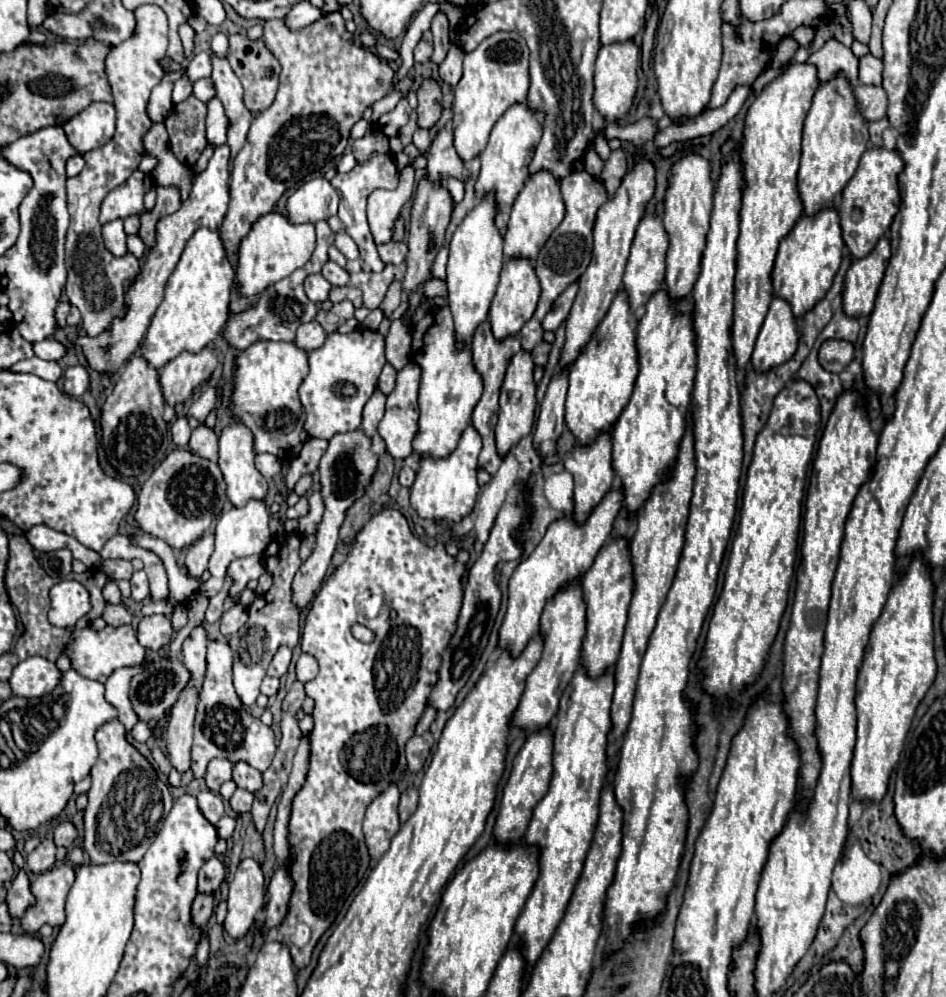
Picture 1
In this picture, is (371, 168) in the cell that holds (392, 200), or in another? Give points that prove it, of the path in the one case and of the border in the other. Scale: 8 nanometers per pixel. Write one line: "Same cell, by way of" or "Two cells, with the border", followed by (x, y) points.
Two cells, with the border (377, 246), (374, 243), (367, 220), (367, 200), (375, 190), (396, 189), (399, 185), (399, 170)

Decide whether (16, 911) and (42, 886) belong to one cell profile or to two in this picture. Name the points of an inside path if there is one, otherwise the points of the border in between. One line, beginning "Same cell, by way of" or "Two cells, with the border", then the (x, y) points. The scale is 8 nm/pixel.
Two cells, with the border (21, 919), (26, 914), (26, 911), (30, 907), (36, 905), (37, 903), (37, 899), (36, 897), (34, 897), (34, 892), (32, 891), (32, 877)

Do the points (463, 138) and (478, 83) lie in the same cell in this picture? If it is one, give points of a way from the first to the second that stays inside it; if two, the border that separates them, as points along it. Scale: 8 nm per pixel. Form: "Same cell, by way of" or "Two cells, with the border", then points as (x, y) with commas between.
Same cell, by way of (471, 123), (477, 108), (475, 95)

